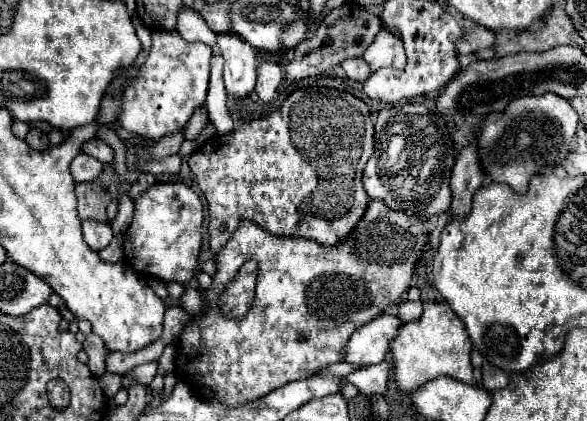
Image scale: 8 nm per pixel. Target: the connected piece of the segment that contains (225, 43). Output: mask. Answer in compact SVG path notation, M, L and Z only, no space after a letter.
M219 34L217 46L225 58L225 88L233 100L243 100L255 88L257 50L237 34Z

